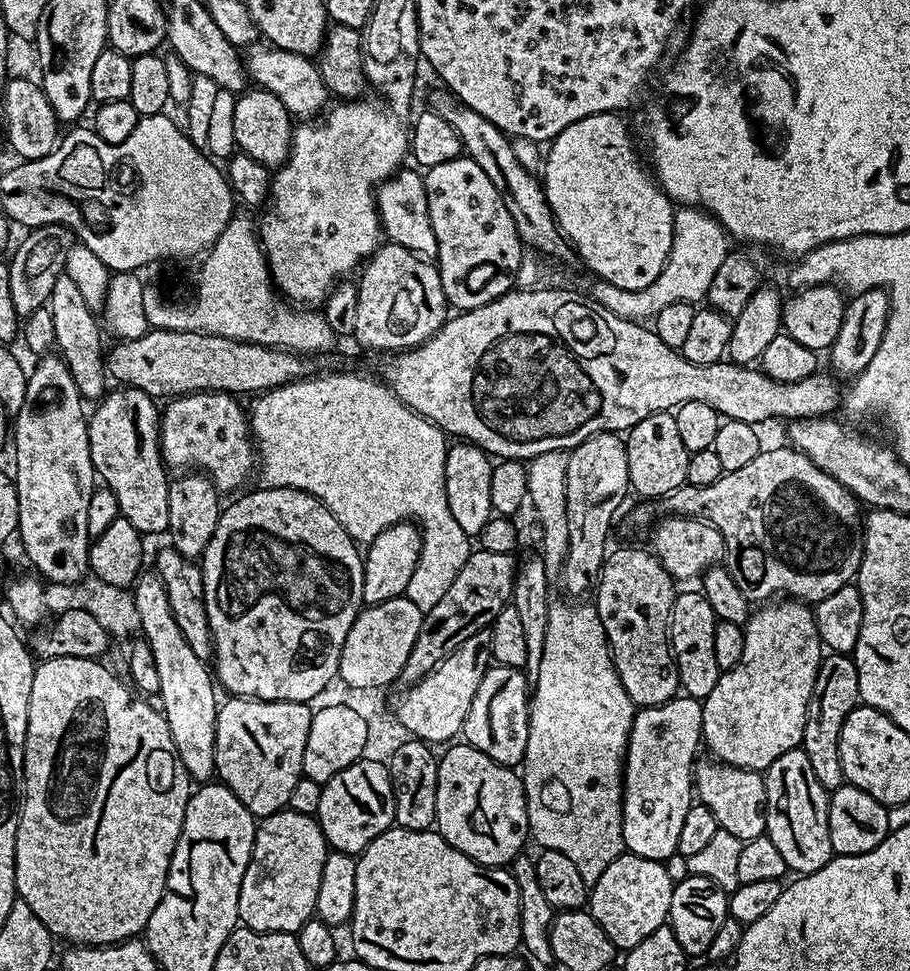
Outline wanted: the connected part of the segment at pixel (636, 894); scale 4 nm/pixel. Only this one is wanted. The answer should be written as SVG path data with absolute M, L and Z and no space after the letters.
M625 851L624 855L614 858L614 862L602 870L602 878L591 885L587 911L591 912L598 926L606 930L606 938L610 938L618 950L638 946L642 938L650 938L654 930L665 927L674 887L668 867L667 863Z

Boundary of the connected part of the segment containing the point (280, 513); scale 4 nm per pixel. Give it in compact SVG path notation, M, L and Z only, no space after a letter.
M257 487L257 492L245 491L245 496L237 495L232 505L225 507L218 518L218 526L214 530L214 538L210 538L210 546L206 546L199 561L200 573L204 579L204 605L206 616L212 631L214 649L214 676L219 687L228 691L229 697L250 696L253 700L285 700L286 702L312 702L312 699L333 679L337 679L340 670L340 655L346 642L346 634L350 634L350 626L360 613L364 604L362 598L362 574L364 573L364 557L357 541L346 534L342 522L330 514L328 507L318 498L297 488Z

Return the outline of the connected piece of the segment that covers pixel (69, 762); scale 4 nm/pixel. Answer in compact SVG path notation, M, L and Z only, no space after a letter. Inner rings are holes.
M50 658L36 664L34 682L30 686L24 743L24 786L16 835L16 895L26 902L26 906L30 906L30 910L34 910L34 914L38 914L42 926L50 930L52 937L57 941L69 940L67 943L72 946L120 944L123 940L131 940L143 933L144 927L150 922L150 914L154 914L154 906L158 906L166 890L174 846L178 846L188 799L194 791L194 781L178 758L163 711L156 706L151 708L147 699L137 698L123 679L120 681L106 665L100 663L104 662L86 658Z

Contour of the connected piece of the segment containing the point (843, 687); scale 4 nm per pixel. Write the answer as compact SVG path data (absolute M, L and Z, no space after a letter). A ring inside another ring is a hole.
M828 654L820 661L818 678L814 682L814 694L810 698L810 706L806 714L806 730L804 731L804 743L802 745L806 758L810 758L810 767L814 770L814 778L824 787L825 792L831 793L836 788L842 787L846 782L842 770L842 758L840 757L840 735L842 726L848 715L861 703L858 690L858 670L855 659L848 654Z

